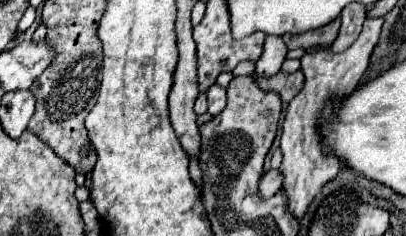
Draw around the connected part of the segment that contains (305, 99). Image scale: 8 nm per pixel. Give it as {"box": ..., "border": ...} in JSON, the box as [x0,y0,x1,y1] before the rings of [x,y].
{"box":[279,18,383,220],"border":[[[373,18],[365,20],[361,34],[357,40],[343,52],[333,52],[329,48],[317,50],[317,52],[305,52],[301,58],[301,70],[305,74],[305,84],[303,90],[289,102],[287,106],[287,116],[283,122],[283,134],[281,134],[281,152],[283,152],[283,162],[279,166],[279,172],[283,174],[283,192],[287,196],[287,210],[301,220],[313,202],[313,198],[321,192],[321,188],[333,180],[341,166],[335,158],[325,156],[321,152],[321,136],[319,136],[319,114],[329,98],[341,98],[355,90],[359,84],[361,76],[365,74],[369,66],[369,58],[373,48],[379,42],[383,18]]]}

